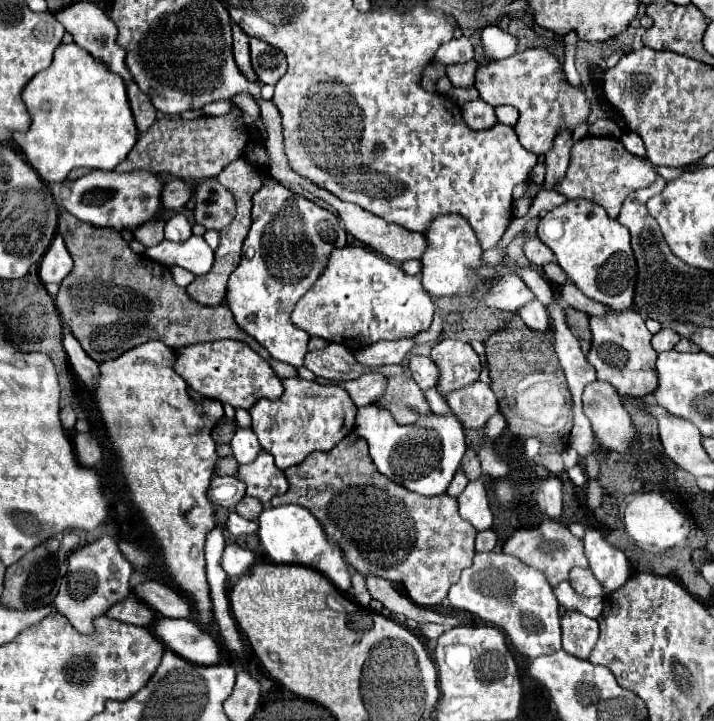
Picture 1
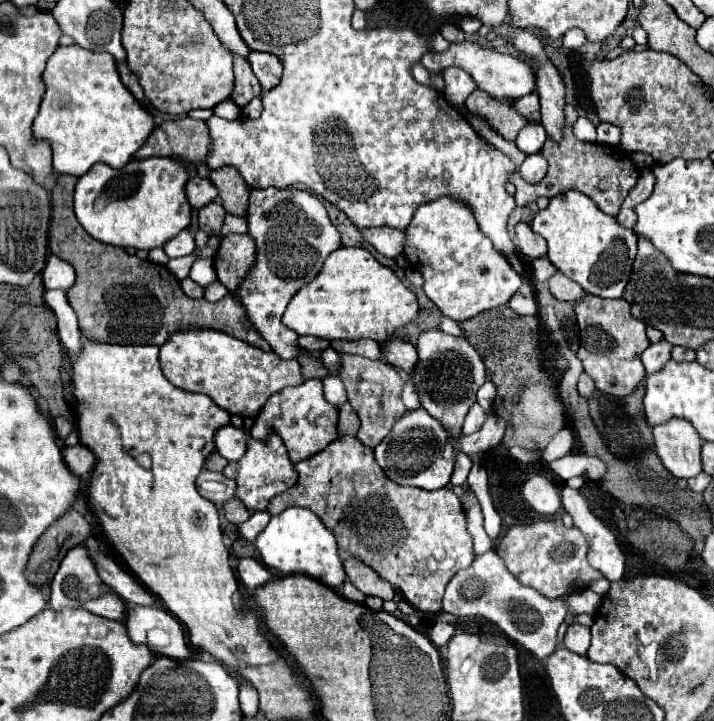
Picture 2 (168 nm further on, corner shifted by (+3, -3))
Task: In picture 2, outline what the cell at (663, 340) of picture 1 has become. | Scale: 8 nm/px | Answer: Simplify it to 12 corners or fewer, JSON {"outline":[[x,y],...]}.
{"outline":[[661,340],[643,354],[647,374],[661,372],[671,358],[671,344]]}

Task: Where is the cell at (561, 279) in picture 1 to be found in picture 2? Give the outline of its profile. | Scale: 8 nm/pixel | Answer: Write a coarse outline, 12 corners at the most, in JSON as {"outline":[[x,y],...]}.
{"outline":[[549,258],[531,260],[535,282],[547,282],[555,274]]}

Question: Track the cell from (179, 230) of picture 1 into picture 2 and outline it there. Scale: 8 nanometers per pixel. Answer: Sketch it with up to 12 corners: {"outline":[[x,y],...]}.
{"outline":[[179,232],[163,250],[169,258],[193,254],[193,234]]}

